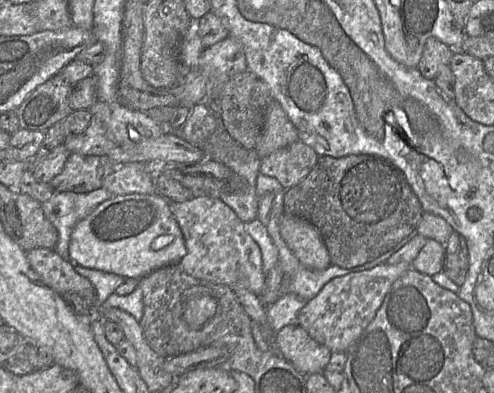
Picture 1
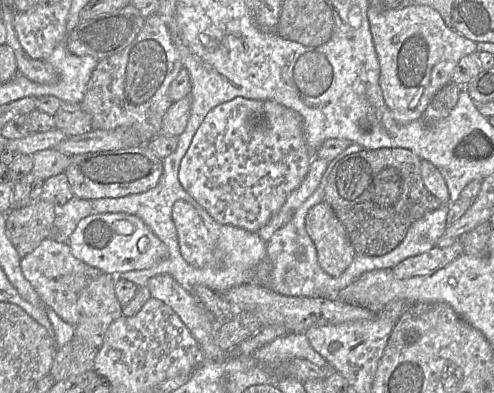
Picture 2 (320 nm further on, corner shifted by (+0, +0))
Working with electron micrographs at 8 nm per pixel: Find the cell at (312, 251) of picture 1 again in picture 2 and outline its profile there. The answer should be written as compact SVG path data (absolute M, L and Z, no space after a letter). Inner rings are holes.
M324 201L311 207L305 229L316 247L320 267L330 276L339 277L353 261L355 250L332 207Z

